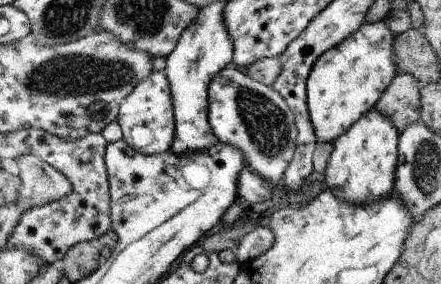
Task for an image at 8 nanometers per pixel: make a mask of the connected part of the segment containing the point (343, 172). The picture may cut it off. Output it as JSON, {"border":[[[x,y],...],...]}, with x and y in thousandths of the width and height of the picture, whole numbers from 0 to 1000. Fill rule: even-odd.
{"border":[[[848,380],[828,412],[785,458],[755,500],[737,606],[739,662],[755,662],[766,704],[798,725],[830,725],[884,697],[898,637],[898,599],[907,577],[907,461],[887,419]]]}

